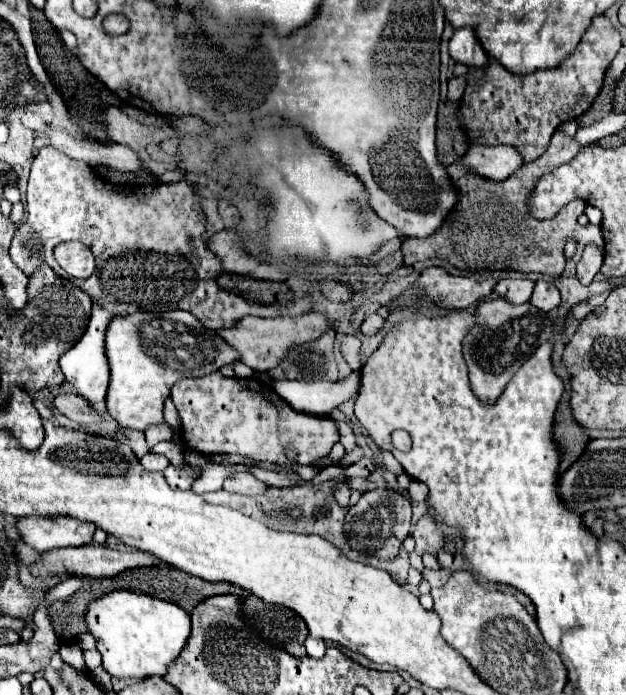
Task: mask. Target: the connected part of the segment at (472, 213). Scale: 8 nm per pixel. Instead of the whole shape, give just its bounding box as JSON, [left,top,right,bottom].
[401,132,604,278]

